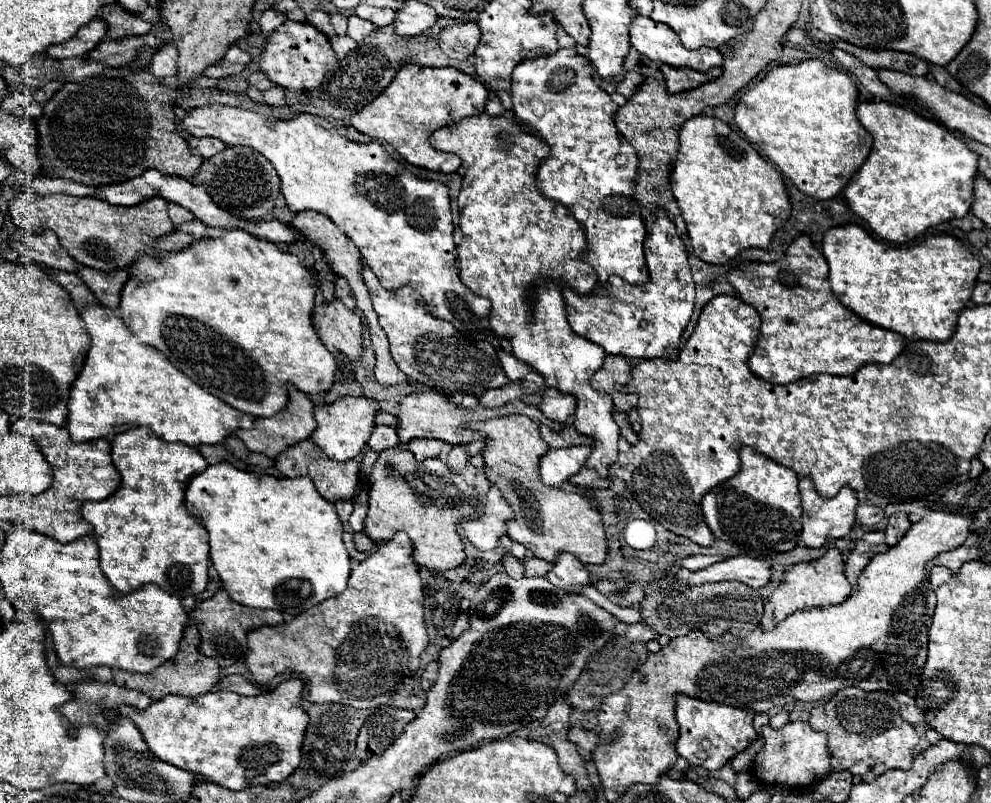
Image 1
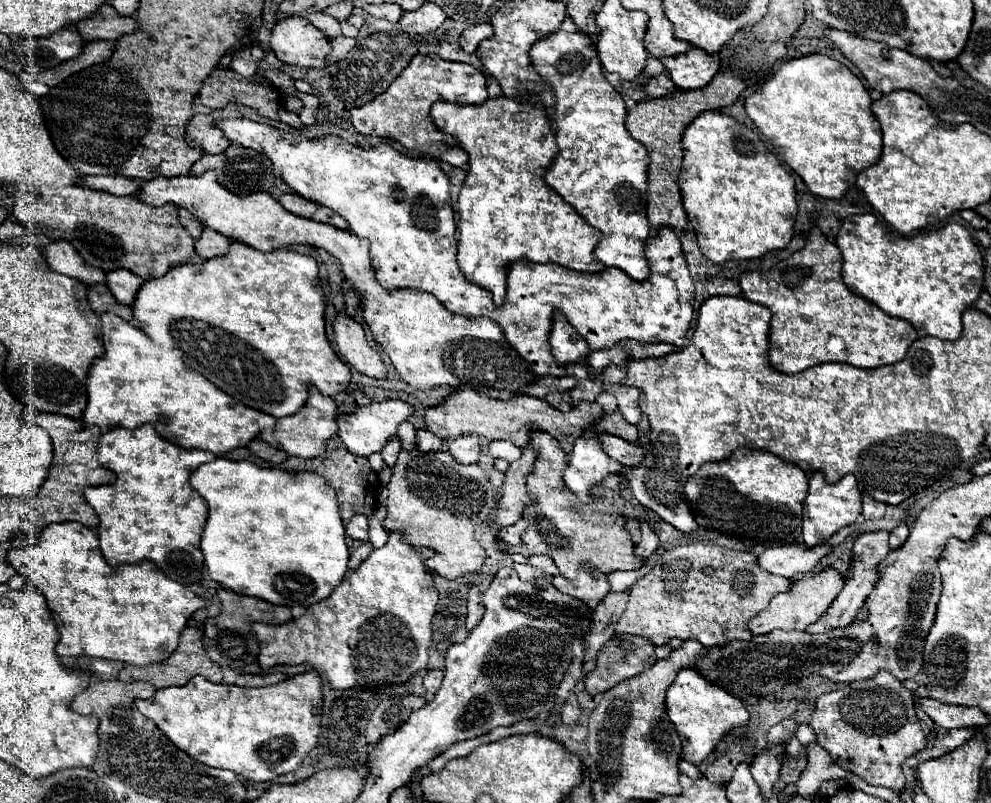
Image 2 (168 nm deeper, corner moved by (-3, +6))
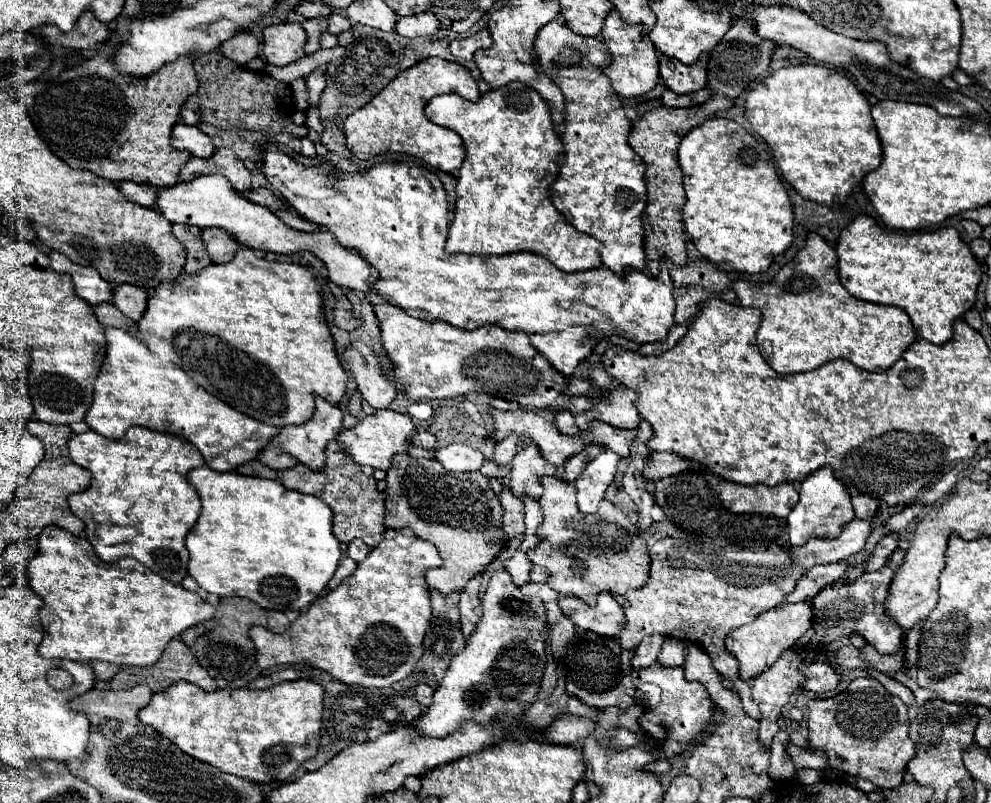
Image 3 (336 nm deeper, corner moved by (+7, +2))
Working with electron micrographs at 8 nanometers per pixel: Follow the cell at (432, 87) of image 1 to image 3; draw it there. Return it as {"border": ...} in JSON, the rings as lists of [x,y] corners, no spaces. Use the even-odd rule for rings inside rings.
{"border":[[[424,58],[412,68],[400,72],[382,92],[378,92],[364,108],[358,108],[344,120],[344,134],[348,150],[360,160],[372,160],[382,152],[404,152],[412,154],[432,168],[454,172],[464,162],[464,144],[462,138],[442,126],[432,124],[424,116],[424,106],[430,98],[438,94],[458,94],[468,100],[478,100],[478,84],[472,74],[456,64],[442,58]]]}

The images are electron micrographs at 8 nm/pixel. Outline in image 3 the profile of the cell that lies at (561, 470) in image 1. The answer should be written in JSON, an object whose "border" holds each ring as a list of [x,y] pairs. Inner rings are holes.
{"border":[[[600,452],[576,478],[574,484],[578,490],[578,508],[582,514],[598,510],[598,502],[604,498],[606,488],[614,480],[618,460],[620,456],[616,456],[616,452]]]}

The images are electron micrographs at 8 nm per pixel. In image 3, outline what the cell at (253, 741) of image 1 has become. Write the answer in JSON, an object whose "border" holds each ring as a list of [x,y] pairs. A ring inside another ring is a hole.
{"border":[[[312,680],[282,682],[268,690],[224,688],[214,692],[206,692],[192,682],[176,682],[170,688],[152,694],[150,704],[138,712],[138,718],[142,724],[156,728],[188,756],[208,762],[226,774],[266,784],[272,780],[288,780],[304,760],[316,756],[322,722],[322,694],[324,688]]]}

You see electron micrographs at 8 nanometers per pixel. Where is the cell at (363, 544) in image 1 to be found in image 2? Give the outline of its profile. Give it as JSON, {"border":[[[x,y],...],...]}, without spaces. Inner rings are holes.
{"border":[[[364,542],[364,544],[360,544],[352,554],[350,554],[350,562],[348,562],[348,568],[350,570],[356,570],[366,558],[368,558],[368,554],[372,552],[374,548],[372,548],[372,544],[370,542]]]}

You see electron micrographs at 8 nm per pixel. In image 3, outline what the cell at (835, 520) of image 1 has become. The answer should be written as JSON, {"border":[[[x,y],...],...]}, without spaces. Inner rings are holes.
{"border":[[[818,468],[808,474],[800,486],[800,500],[788,514],[790,528],[790,544],[804,546],[808,538],[836,538],[844,524],[854,518],[854,510],[850,504],[850,494],[846,488],[834,478],[832,468]]]}

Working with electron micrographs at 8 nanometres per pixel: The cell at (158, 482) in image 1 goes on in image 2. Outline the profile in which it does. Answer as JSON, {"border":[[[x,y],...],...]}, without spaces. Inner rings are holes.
{"border":[[[146,424],[136,430],[114,428],[100,436],[98,440],[98,462],[104,468],[110,468],[116,474],[116,482],[110,486],[94,486],[84,488],[86,502],[94,508],[100,518],[98,538],[100,550],[110,566],[118,564],[136,564],[140,560],[150,560],[162,568],[166,576],[172,580],[192,586],[202,578],[204,572],[204,556],[200,550],[200,536],[204,532],[204,522],[208,518],[208,504],[206,500],[190,486],[190,474],[206,464],[212,462],[216,456],[206,450],[188,450],[174,442],[160,438],[154,426]]]}

